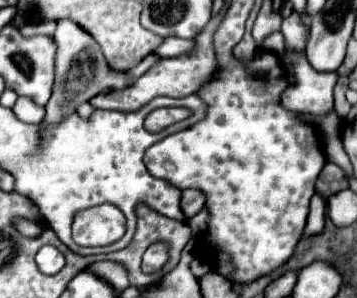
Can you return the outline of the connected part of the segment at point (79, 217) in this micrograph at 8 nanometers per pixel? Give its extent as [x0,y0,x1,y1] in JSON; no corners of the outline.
[73,205,125,247]

